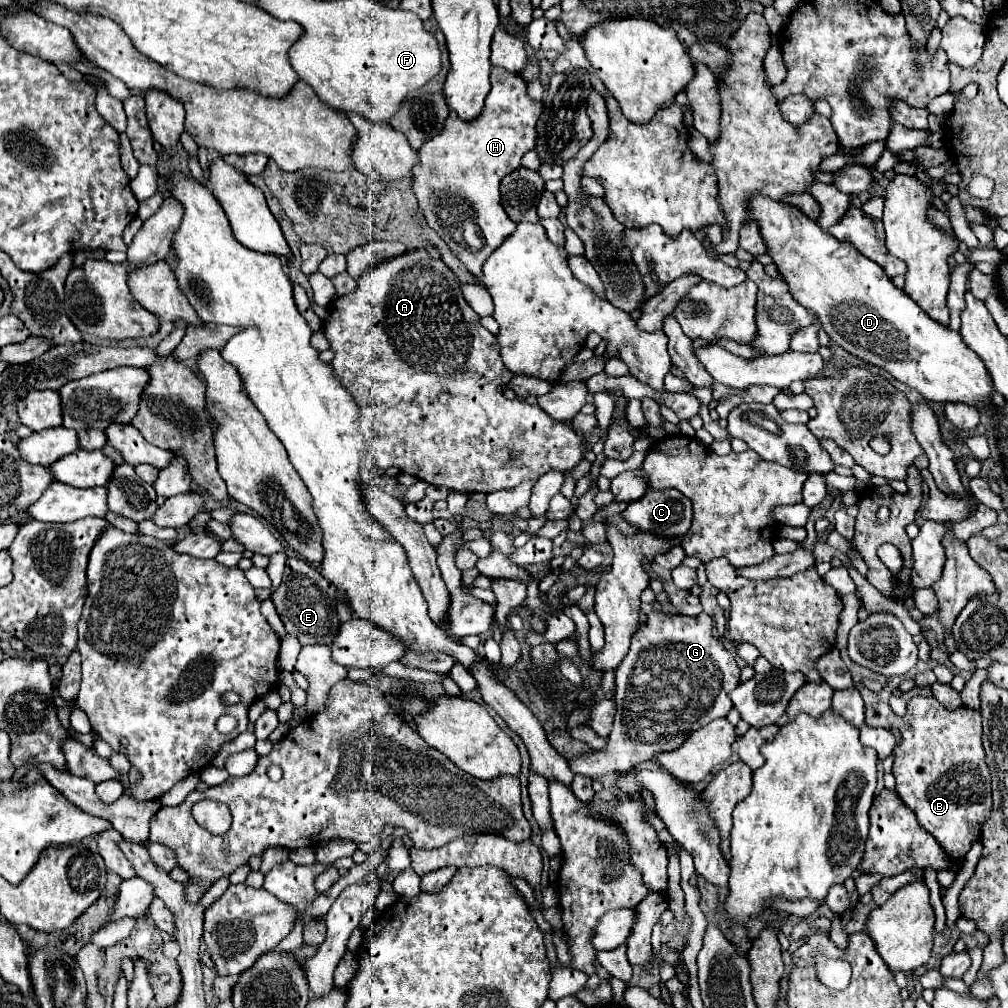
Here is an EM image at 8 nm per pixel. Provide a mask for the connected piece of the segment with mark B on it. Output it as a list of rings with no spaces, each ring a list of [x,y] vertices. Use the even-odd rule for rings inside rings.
[[[914,696],[904,716],[896,716],[886,702],[876,702],[866,708],[866,724],[873,728],[898,728],[902,740],[894,748],[894,768],[892,774],[896,778],[896,792],[900,800],[914,810],[918,822],[926,832],[930,832],[936,842],[942,846],[946,856],[952,862],[964,860],[966,852],[972,848],[972,844],[980,838],[982,824],[990,818],[992,810],[992,796],[990,796],[990,772],[982,756],[982,716],[980,710],[960,706],[956,710],[944,708],[934,696]]]

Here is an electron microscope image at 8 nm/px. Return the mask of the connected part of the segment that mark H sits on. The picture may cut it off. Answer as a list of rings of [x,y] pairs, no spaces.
[[[492,68],[490,84],[492,88],[486,96],[482,112],[470,122],[462,120],[456,112],[450,112],[444,122],[444,130],[422,144],[422,148],[418,150],[418,164],[412,168],[412,192],[428,226],[440,234],[454,256],[474,274],[482,272],[482,264],[486,262],[486,258],[516,230],[516,224],[502,208],[500,182],[506,174],[514,172],[520,166],[520,158],[526,154],[526,150],[534,148],[538,136],[536,122],[542,114],[542,104],[530,100],[526,82],[520,74],[508,72],[504,68]]]

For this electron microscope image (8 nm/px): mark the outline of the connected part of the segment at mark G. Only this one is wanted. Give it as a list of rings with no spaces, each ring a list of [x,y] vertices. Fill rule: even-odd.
[[[658,612],[648,614],[648,624],[636,632],[626,660],[622,660],[620,668],[616,670],[616,718],[608,746],[570,758],[568,764],[574,774],[594,780],[608,772],[628,772],[636,764],[652,760],[658,752],[676,750],[690,732],[706,726],[714,718],[724,718],[730,712],[732,700],[728,694],[740,684],[740,668],[736,666],[732,654],[718,642],[718,638],[712,636],[712,626],[714,620],[704,612],[698,616],[678,614],[672,618]]]

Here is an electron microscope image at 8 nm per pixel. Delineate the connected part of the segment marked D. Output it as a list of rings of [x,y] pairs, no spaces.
[[[754,196],[750,200],[752,218],[760,224],[760,232],[766,240],[768,254],[774,258],[782,278],[790,286],[790,294],[808,310],[814,310],[822,328],[828,332],[832,342],[842,346],[852,356],[864,360],[866,364],[884,368],[890,372],[898,382],[918,390],[924,398],[934,402],[988,402],[992,392],[990,380],[986,380],[984,364],[966,348],[960,334],[950,330],[948,326],[932,320],[904,290],[896,288],[892,280],[884,274],[884,270],[862,256],[852,244],[834,240],[828,232],[818,228],[814,220],[802,216],[798,208],[786,208],[786,204],[778,204],[776,200]]]

